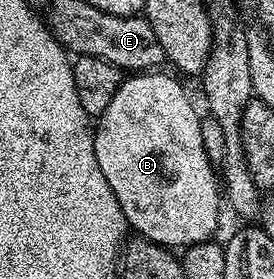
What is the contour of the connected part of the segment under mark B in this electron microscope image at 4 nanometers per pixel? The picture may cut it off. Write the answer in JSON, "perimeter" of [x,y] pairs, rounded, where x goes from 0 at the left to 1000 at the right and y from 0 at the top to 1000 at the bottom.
{"perimeter":[[[507,254],[489,269],[467,272],[427,312],[412,355],[398,355],[398,384],[358,423],[354,459],[347,462],[347,552],[354,556],[354,599],[369,599],[369,627],[383,627],[383,656],[412,670],[412,699],[427,699],[427,728],[442,728],[442,756],[456,771],[467,810],[504,846],[522,849],[533,864],[555,864],[577,878],[613,885],[679,885],[715,878],[737,864],[766,864],[788,842],[799,821],[799,720],[807,735],[807,649],[792,631],[788,595],[752,552],[748,523],[737,513],[737,448],[734,409],[712,394],[712,376],[697,366],[690,337],[668,323],[668,305],[650,290],[650,272],[620,276],[599,254]]]}

